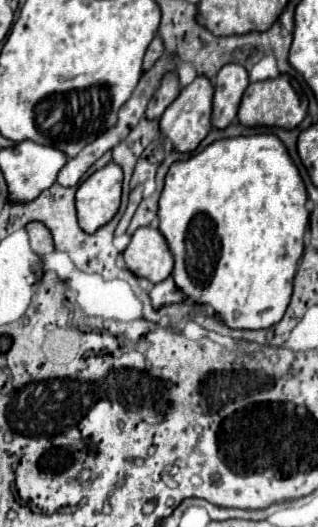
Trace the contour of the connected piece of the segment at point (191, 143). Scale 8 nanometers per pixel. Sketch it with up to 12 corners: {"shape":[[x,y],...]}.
{"shape":[[197,75],[159,119],[191,153],[211,129],[213,85]]}

